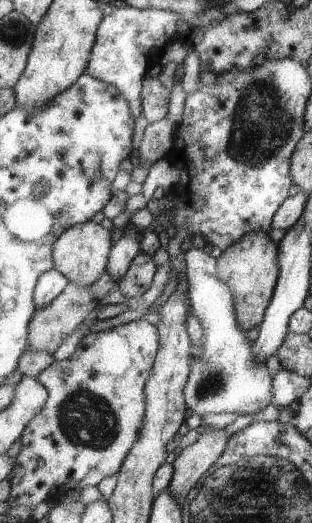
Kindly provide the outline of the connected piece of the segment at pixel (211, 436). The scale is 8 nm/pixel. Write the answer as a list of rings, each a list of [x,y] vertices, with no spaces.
[[[213,429],[211,432],[204,432],[196,443],[179,452],[173,462],[175,474],[168,490],[181,507],[194,487],[226,451],[229,439],[228,433],[223,429]]]

